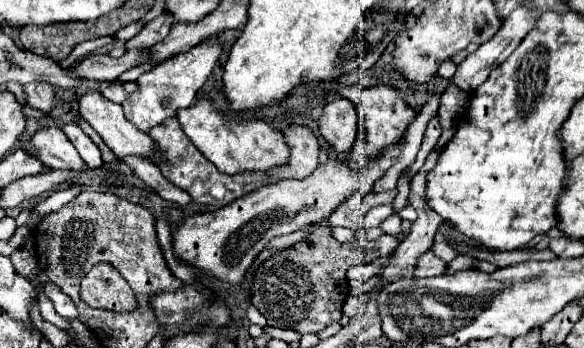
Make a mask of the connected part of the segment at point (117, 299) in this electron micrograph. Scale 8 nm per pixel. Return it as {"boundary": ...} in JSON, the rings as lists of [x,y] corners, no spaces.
{"boundary":[[[111,264],[93,266],[81,280],[81,300],[93,308],[105,308],[113,312],[133,312],[137,300],[129,284]]]}

